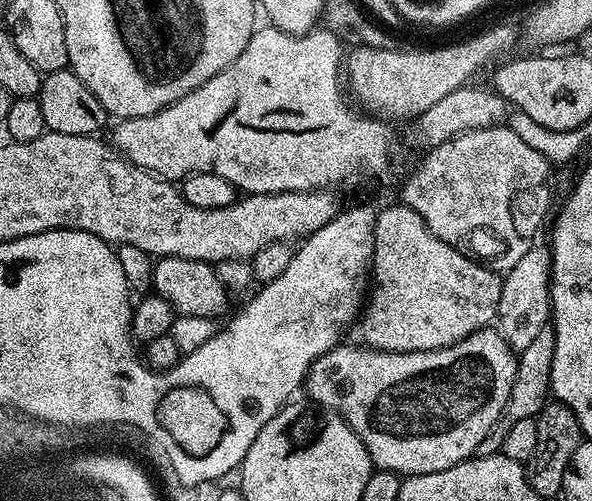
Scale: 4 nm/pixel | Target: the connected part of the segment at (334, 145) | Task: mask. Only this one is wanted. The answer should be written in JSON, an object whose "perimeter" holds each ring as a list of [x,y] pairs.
{"perimeter":[[[274,26],[266,27],[260,27],[252,32],[245,50],[241,50],[241,54],[237,54],[235,61],[213,78],[209,78],[209,82],[205,82],[197,90],[185,94],[169,107],[162,108],[160,112],[128,120],[120,119],[116,123],[119,125],[116,126],[115,133],[109,136],[115,151],[130,160],[136,168],[143,168],[146,172],[154,172],[156,176],[162,176],[164,180],[179,182],[183,177],[192,176],[198,172],[217,174],[217,178],[225,178],[240,193],[253,196],[281,194],[282,192],[340,190],[339,188],[355,188],[363,179],[385,179],[395,164],[395,132],[391,129],[394,127],[386,119],[364,114],[358,107],[353,106],[352,101],[345,95],[345,84],[341,79],[341,69],[345,64],[345,48],[341,41],[323,26],[316,27],[300,36],[291,36],[288,32],[283,32]]]}

